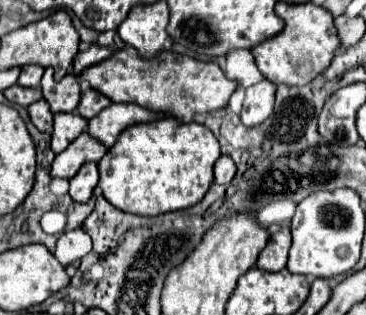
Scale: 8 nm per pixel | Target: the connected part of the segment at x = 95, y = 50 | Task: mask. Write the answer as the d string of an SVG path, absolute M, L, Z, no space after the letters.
M90 44L86 50L82 50L82 52L76 54L76 58L74 58L74 74L78 76L84 68L88 68L88 66L92 66L92 64L98 64L98 62L102 62L102 60L106 60L106 58L110 58L112 52L114 52L114 50L112 50L110 46Z

